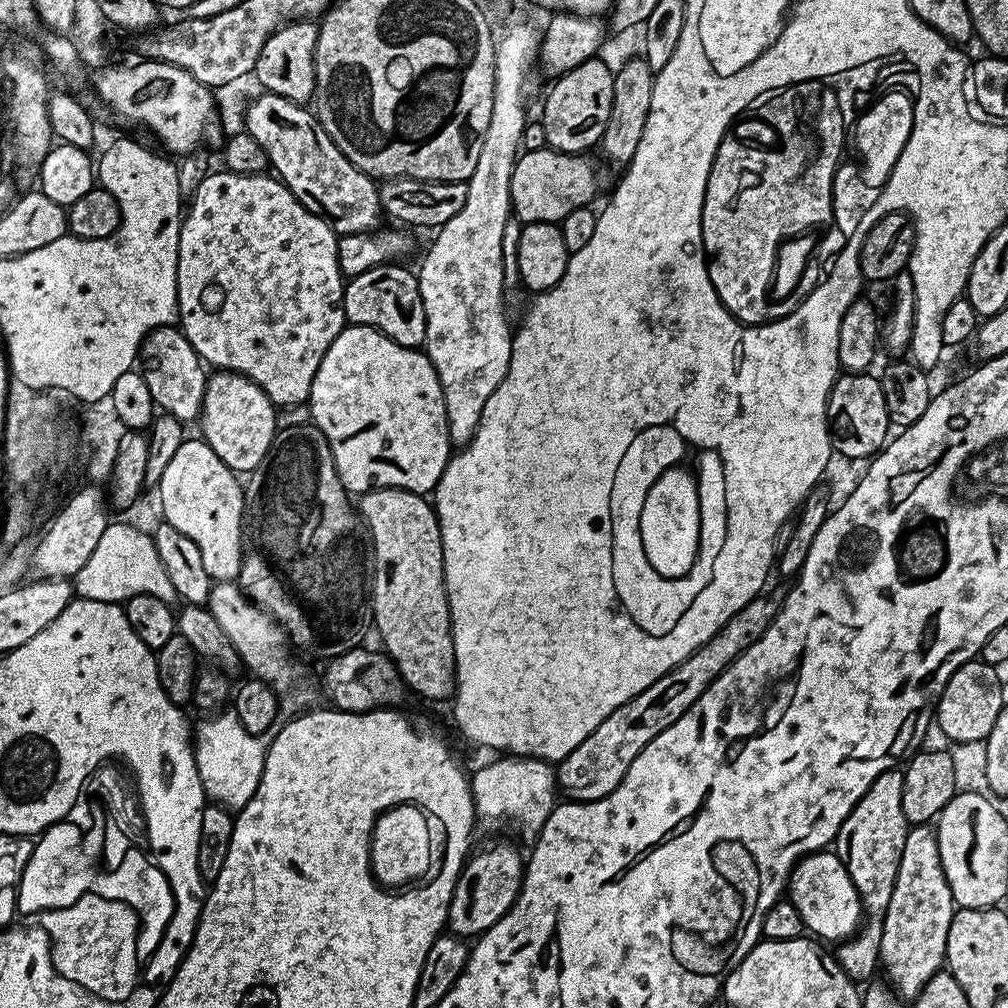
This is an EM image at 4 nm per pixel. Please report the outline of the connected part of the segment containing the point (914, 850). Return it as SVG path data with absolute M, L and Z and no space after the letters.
M927 824L909 827L906 834L906 846L902 846L902 858L898 862L894 894L890 894L890 906L886 906L884 933L880 947L880 964L883 975L905 1001L915 1000L916 995L923 990L926 981L945 967L946 938L950 934L950 922L952 913L955 911L957 911L956 903L952 900L950 886L946 882L946 874L942 870L942 854L938 854L935 827Z

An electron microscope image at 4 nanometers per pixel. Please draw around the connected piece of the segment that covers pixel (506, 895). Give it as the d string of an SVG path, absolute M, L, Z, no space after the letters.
M488 844L481 852L473 851L454 886L452 901L448 907L447 927L451 935L461 938L479 938L494 922L498 922L510 910L518 898L524 879L525 857L512 844Z

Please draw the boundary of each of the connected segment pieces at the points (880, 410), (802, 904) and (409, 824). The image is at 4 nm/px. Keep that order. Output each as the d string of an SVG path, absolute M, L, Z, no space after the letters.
M845 371L837 376L834 386L830 390L828 399L828 430L832 433L832 446L835 451L846 454L847 458L869 459L876 455L884 447L889 439L890 421L886 406L886 399L883 397L883 387L879 379L874 375L870 376L867 371L850 372Z
M835 851L809 852L807 856L803 856L788 875L786 896L798 910L805 929L821 941L843 942L849 939L862 923L860 895L846 866Z
M396 804L376 819L372 831L370 858L372 874L381 886L396 890L429 875L433 864L432 832L428 829L428 823L430 820L424 809L417 808L414 804Z

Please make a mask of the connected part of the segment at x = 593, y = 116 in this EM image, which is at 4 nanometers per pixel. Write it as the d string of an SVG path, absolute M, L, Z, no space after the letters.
M593 58L574 66L574 70L564 72L551 81L552 89L544 100L544 117L542 123L546 130L546 145L557 152L587 153L587 148L595 149L606 130L606 122L610 118L610 102L614 102L614 73L604 61Z

